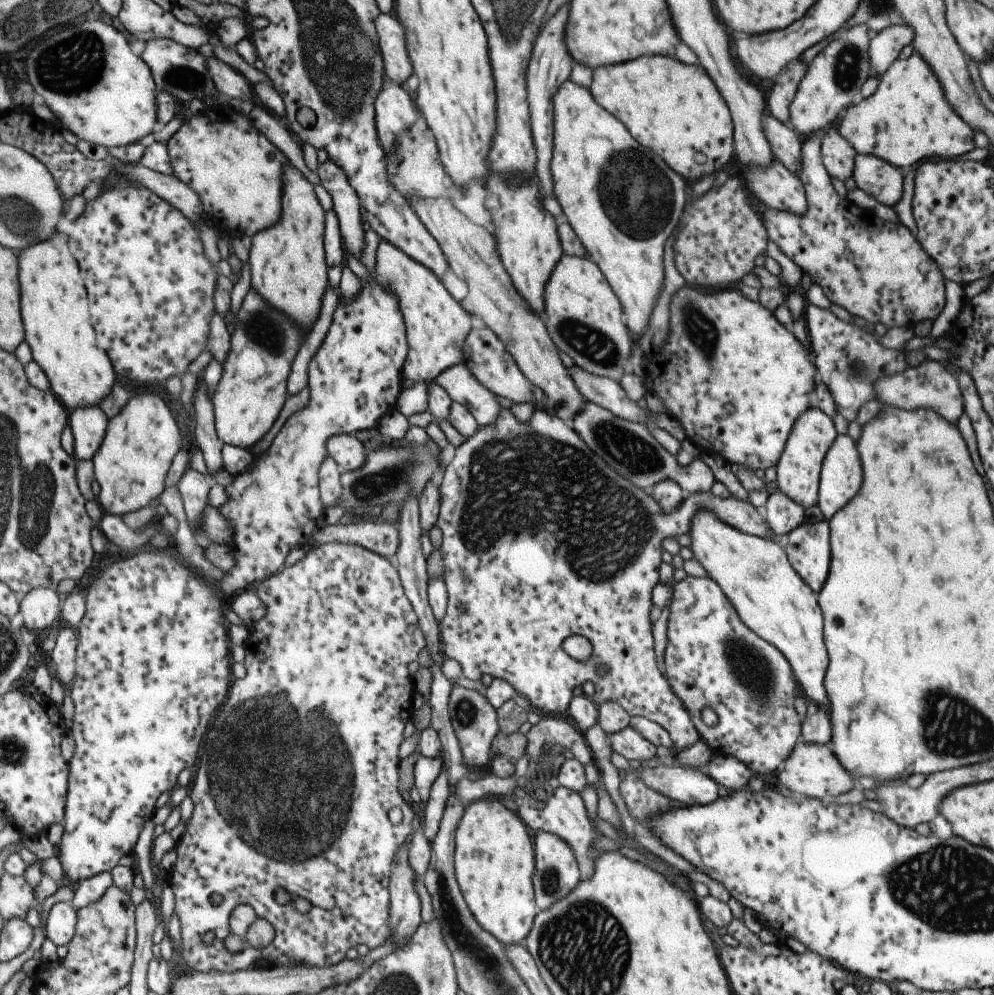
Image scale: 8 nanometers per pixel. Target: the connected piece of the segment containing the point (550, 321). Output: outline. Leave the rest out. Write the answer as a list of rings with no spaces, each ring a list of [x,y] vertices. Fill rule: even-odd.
[[[561,254],[543,286],[542,317],[555,348],[567,354],[581,370],[615,382],[630,372],[631,332],[623,321],[617,296],[591,259]]]

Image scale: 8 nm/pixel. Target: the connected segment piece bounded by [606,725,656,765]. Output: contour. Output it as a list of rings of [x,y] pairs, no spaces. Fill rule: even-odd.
[[[627,725],[627,728],[607,736],[609,746],[613,752],[617,752],[627,761],[638,765],[640,762],[650,760],[655,757],[656,746],[651,742],[641,738],[637,730],[633,730]]]

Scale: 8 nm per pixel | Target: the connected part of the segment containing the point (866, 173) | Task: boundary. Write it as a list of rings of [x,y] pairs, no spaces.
[[[855,154],[851,178],[856,188],[891,207],[903,192],[903,175],[897,167],[869,154]]]

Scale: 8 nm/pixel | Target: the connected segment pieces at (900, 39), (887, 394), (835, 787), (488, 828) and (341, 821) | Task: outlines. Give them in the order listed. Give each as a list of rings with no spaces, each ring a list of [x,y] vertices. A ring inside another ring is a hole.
[[[901,24],[885,26],[883,30],[871,36],[867,46],[867,58],[871,66],[869,76],[880,77],[887,70],[887,66],[891,66],[891,62],[897,58],[901,48],[911,42],[913,42],[913,28]]]
[[[923,360],[915,367],[907,367],[897,374],[877,378],[875,382],[877,400],[881,404],[891,404],[895,408],[903,410],[915,410],[915,408],[929,408],[935,414],[939,414],[943,420],[955,424],[955,420],[964,412],[963,398],[957,384],[956,377],[949,371],[948,365],[934,360]]]
[[[802,739],[797,741],[791,754],[787,754],[787,758],[783,760],[783,770],[777,774],[777,783],[779,787],[786,788],[791,793],[817,800],[834,798],[854,788],[849,771],[837,762],[828,745],[815,744],[815,742],[807,744]]]
[[[495,797],[474,800],[465,805],[453,832],[454,876],[461,896],[477,924],[502,945],[523,943],[538,909],[535,906],[531,876],[534,873],[531,833],[522,820],[504,807]]]
[[[325,542],[308,549],[301,560],[285,567],[279,574],[273,574],[256,583],[254,593],[259,598],[259,602],[263,602],[265,614],[257,622],[252,622],[252,629],[249,630],[246,642],[242,645],[245,675],[243,678],[231,679],[223,704],[219,706],[219,710],[215,710],[213,722],[203,734],[203,748],[199,750],[199,766],[197,771],[192,773],[188,789],[193,810],[186,822],[185,832],[175,842],[175,863],[167,870],[167,883],[171,887],[175,902],[172,911],[179,919],[181,958],[187,969],[195,972],[209,972],[209,970],[235,972],[235,970],[289,965],[323,968],[337,964],[345,958],[348,948],[365,944],[370,951],[387,942],[389,938],[388,886],[393,856],[397,848],[405,842],[405,838],[411,835],[415,820],[413,811],[397,792],[397,767],[400,761],[397,749],[403,740],[403,726],[411,720],[414,712],[411,702],[414,686],[406,667],[409,662],[416,660],[417,654],[426,645],[425,636],[419,630],[417,616],[403,592],[394,563],[359,544]],[[391,807],[399,808],[401,811],[401,820],[396,824],[392,824],[387,816]],[[275,888],[285,888],[285,892],[289,894],[290,901],[284,906],[273,900]],[[295,898],[307,900],[309,910],[297,912],[291,906],[291,901]],[[239,905],[251,906],[256,911],[257,917],[264,918],[271,924],[274,935],[267,946],[254,949],[245,943],[243,950],[237,954],[225,950],[223,940],[230,932],[229,914]],[[206,932],[214,934],[211,944],[204,944],[201,941],[201,936]]]

